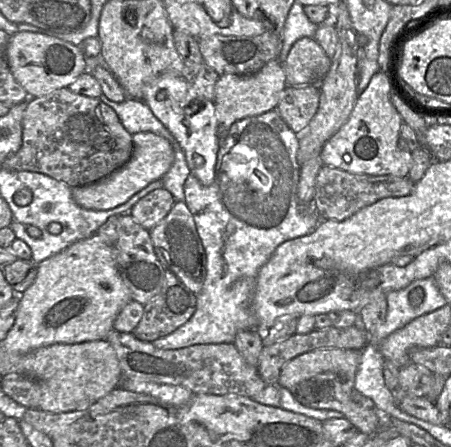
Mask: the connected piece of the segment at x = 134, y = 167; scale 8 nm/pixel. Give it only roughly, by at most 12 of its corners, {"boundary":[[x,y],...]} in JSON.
{"boundary":[[135,133],[125,165],[71,187],[78,205],[108,210],[162,179],[175,158],[170,142]]}

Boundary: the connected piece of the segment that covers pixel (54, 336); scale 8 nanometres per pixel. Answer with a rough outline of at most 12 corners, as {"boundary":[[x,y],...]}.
{"boundary":[[96,234],[37,264],[2,346],[106,339],[132,300]]}

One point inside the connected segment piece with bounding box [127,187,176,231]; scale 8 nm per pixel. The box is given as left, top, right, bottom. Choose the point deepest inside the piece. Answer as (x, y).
(151, 209)

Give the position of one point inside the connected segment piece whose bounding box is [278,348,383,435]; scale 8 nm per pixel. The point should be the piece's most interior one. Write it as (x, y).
(324, 378)

